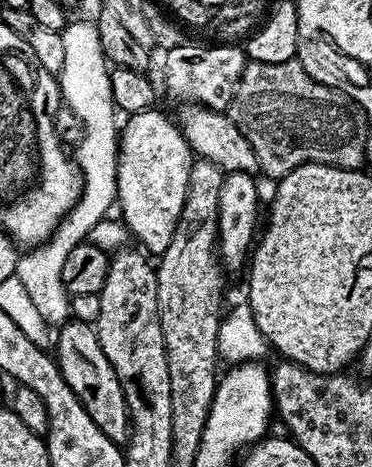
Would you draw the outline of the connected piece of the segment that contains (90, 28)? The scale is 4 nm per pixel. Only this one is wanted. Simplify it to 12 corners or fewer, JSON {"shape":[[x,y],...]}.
{"shape":[[96,22],[61,32],[81,195],[16,282],[45,323],[70,318],[67,253],[117,198],[119,118]]}

